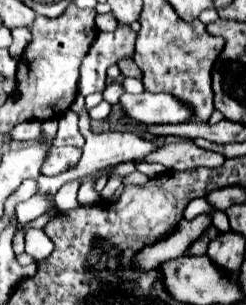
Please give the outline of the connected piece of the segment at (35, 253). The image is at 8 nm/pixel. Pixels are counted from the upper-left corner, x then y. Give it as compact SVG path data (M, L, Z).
M28 230L26 232L26 254L30 254L36 262L44 260L52 252L52 240L44 234L44 230Z

